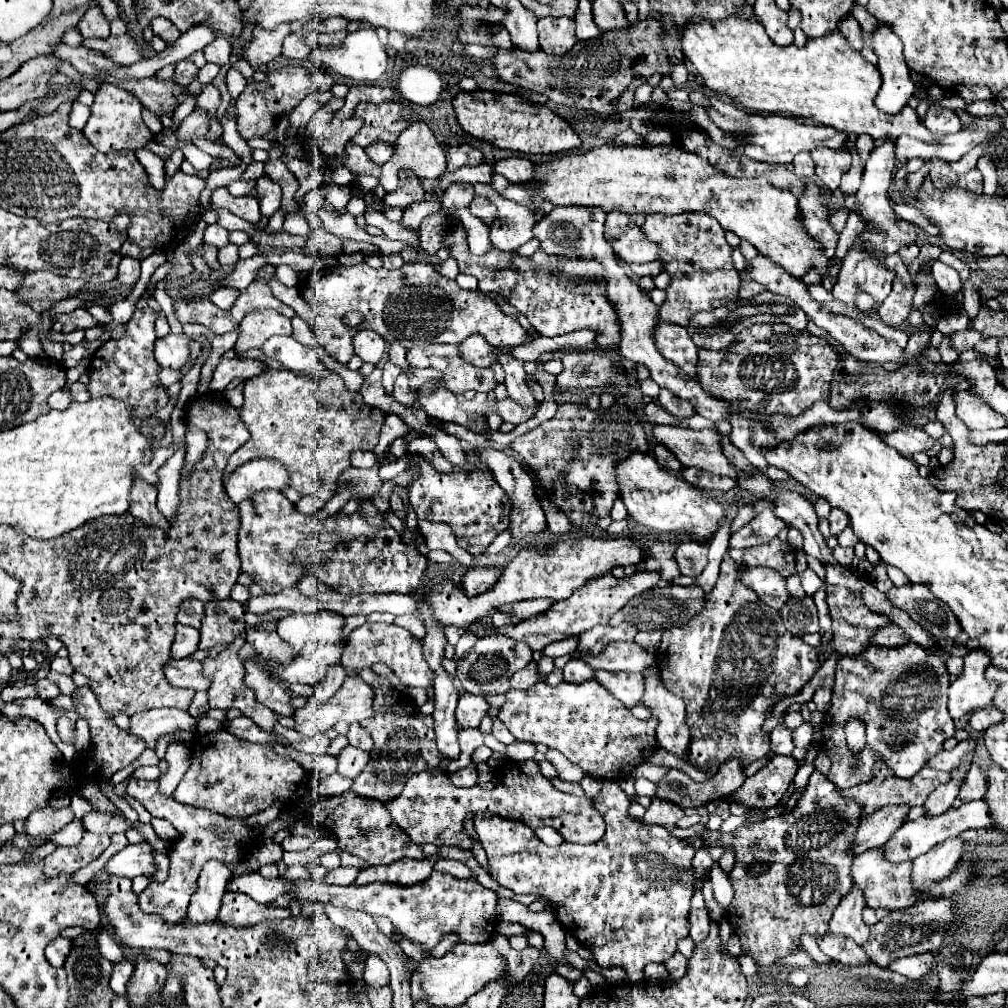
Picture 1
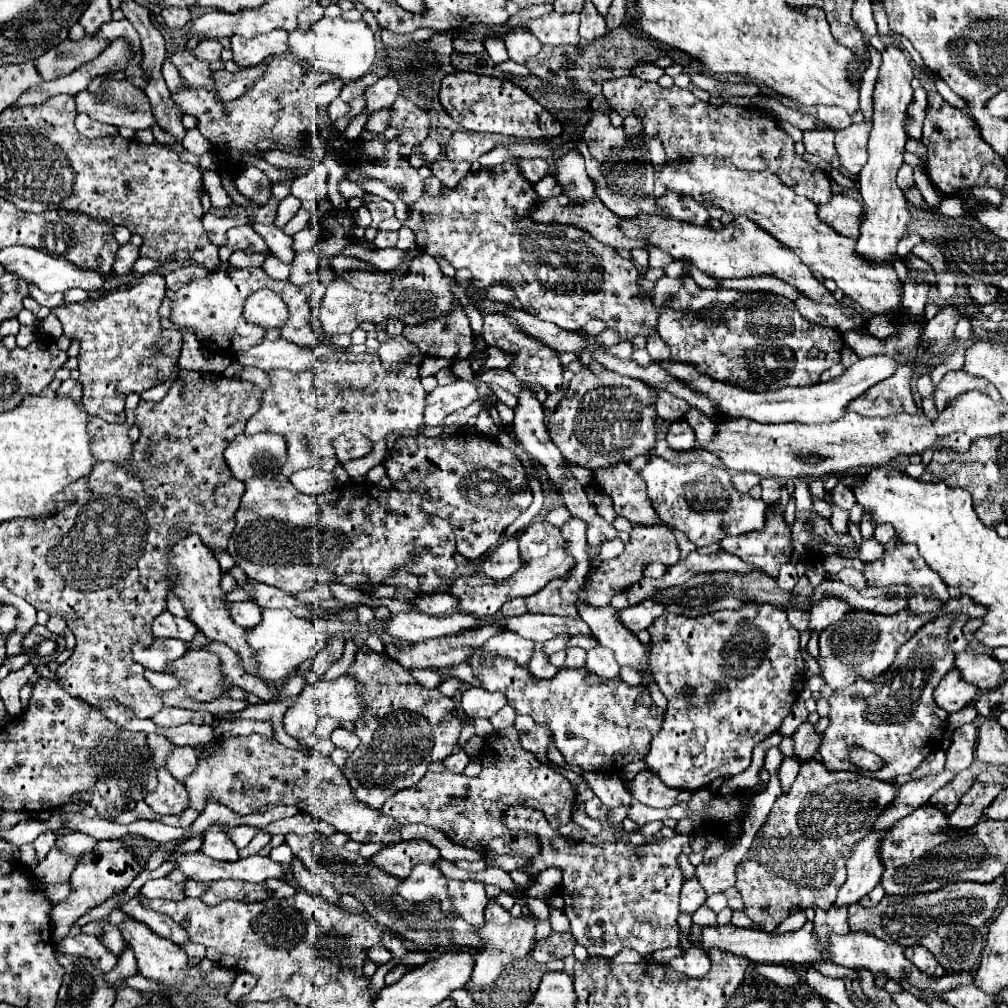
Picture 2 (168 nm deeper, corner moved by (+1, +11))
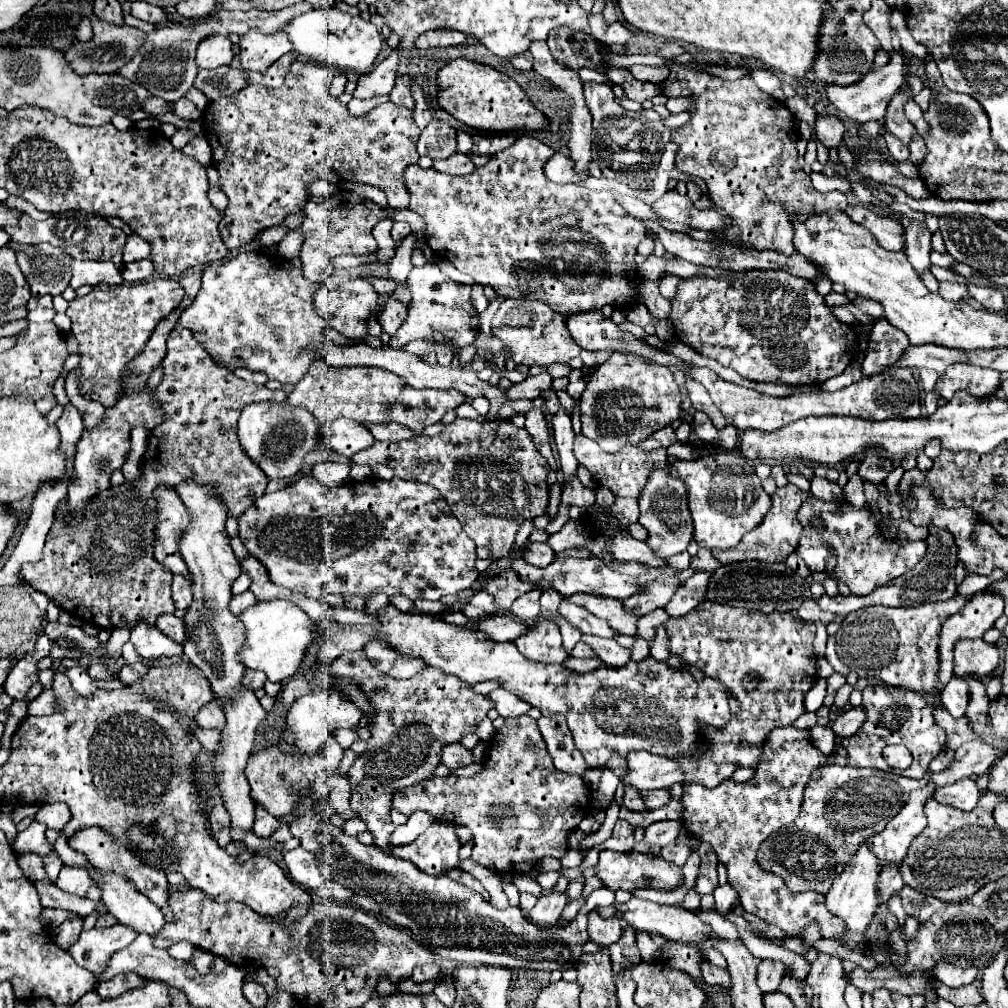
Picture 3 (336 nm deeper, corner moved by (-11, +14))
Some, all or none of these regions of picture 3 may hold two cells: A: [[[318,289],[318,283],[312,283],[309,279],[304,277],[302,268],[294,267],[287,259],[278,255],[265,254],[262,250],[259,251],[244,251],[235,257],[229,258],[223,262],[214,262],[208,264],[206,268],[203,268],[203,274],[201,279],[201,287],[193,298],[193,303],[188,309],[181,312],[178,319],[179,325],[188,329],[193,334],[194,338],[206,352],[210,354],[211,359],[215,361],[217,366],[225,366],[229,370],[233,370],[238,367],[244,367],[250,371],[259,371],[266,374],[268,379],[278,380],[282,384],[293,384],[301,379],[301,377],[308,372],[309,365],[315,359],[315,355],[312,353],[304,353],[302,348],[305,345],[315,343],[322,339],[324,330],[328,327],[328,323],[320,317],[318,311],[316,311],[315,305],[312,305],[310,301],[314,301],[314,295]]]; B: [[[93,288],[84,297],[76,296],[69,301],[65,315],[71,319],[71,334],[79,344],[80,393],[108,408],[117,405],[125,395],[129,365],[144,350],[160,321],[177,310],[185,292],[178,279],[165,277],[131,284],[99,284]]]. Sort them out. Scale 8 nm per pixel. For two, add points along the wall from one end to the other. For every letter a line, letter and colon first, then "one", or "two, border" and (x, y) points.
A: one
B: one

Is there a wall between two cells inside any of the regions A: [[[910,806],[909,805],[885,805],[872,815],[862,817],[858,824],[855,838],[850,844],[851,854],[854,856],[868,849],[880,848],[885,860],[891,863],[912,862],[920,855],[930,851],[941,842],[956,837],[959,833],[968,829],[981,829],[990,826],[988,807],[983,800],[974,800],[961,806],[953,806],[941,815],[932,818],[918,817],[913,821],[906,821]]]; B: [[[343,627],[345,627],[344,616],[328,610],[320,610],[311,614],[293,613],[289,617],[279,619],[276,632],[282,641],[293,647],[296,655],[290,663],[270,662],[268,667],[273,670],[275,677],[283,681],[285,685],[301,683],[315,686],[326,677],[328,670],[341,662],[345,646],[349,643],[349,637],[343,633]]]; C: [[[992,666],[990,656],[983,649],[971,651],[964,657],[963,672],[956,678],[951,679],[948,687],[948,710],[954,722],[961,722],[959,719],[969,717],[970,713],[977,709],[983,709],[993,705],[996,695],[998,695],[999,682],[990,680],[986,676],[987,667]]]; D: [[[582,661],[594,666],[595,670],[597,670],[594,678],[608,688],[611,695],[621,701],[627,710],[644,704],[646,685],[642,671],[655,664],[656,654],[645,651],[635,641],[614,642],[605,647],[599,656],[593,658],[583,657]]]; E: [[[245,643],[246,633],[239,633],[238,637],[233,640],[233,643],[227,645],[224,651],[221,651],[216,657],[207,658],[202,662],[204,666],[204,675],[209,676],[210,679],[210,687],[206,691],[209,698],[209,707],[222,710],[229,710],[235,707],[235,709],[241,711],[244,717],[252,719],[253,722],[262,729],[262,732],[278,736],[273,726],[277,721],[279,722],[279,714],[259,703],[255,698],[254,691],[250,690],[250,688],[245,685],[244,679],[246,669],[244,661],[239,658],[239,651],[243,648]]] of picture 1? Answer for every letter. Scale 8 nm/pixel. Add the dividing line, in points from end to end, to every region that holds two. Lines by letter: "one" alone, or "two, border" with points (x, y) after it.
A: two, border (906, 821), (892, 834), (880, 848)
B: one
C: one
D: two, border (597, 671), (599, 669), (612, 669), (615, 671), (625, 670), (641, 673)
E: one

